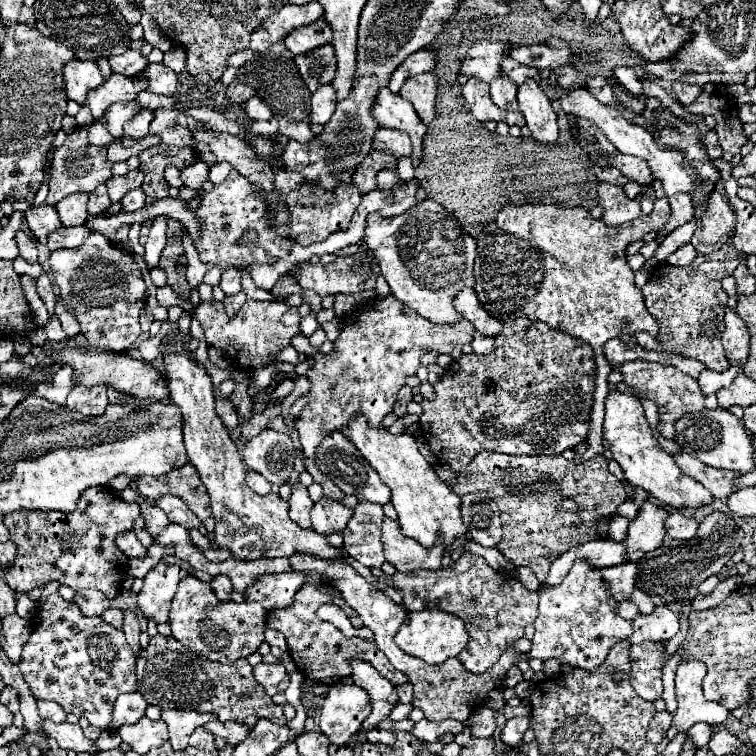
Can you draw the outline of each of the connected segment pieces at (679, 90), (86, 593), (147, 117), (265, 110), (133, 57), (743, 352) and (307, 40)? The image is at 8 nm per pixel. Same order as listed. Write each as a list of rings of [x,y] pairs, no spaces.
[[[674,82],[674,96],[684,104],[690,106],[696,102],[696,98],[702,94],[702,88],[698,84],[684,84],[684,82]]]
[[[80,590],[76,592],[74,602],[86,616],[100,616],[104,610],[110,608],[110,600],[98,590]]]
[[[152,110],[138,112],[132,120],[124,124],[124,138],[144,138],[148,136],[148,126],[152,120]]]
[[[252,96],[246,102],[246,112],[252,120],[270,120],[272,118],[272,110],[268,108],[268,104],[264,104],[264,100],[260,96]]]
[[[126,50],[122,56],[108,56],[106,58],[112,72],[124,76],[136,76],[148,66],[148,58],[140,50]]]
[[[726,306],[724,322],[725,330],[722,333],[721,341],[726,356],[730,360],[730,364],[734,364],[734,362],[744,364],[748,358],[748,342],[750,342],[750,334],[746,330],[746,324],[730,306]]]
[[[316,20],[316,24],[308,24],[308,28],[296,28],[284,38],[284,44],[294,54],[310,52],[312,48],[320,48],[332,42],[332,28],[326,20]]]

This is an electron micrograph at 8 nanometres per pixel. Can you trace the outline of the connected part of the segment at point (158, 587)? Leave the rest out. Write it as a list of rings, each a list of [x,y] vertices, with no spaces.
[[[160,562],[144,576],[144,586],[138,594],[138,612],[146,620],[166,622],[170,602],[176,594],[180,582],[180,566],[170,566]]]

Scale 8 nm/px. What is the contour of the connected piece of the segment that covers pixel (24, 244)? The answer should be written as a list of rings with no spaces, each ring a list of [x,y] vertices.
[[[16,232],[16,242],[18,242],[18,248],[20,248],[20,256],[28,262],[36,262],[38,260],[38,252],[36,252],[36,246],[34,246],[34,240],[26,234],[26,232]]]

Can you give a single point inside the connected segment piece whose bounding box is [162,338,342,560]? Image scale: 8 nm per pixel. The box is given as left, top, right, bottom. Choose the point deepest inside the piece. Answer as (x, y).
(251, 525)

